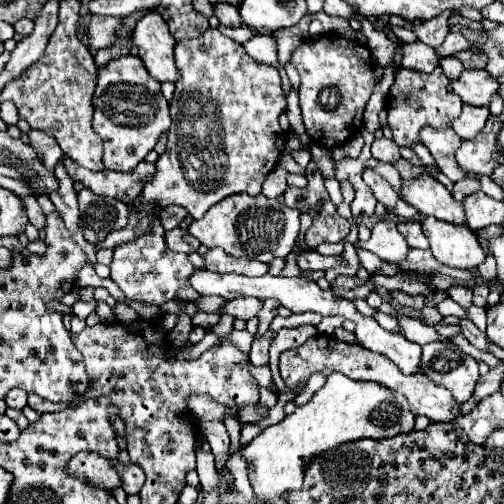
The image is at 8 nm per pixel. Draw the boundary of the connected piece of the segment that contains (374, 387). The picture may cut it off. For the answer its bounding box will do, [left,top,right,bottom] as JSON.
[245,373,415,497]

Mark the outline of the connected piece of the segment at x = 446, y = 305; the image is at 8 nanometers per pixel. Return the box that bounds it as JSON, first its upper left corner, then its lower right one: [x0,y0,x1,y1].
[437,297,467,319]

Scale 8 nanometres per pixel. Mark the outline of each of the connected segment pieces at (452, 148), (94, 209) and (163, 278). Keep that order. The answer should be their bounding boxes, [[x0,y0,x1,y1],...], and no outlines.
[[421,129,479,183],[77,189,127,243],[111,219,195,305]]

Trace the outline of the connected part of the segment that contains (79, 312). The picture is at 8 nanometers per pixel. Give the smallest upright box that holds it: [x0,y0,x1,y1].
[71,301,97,319]

